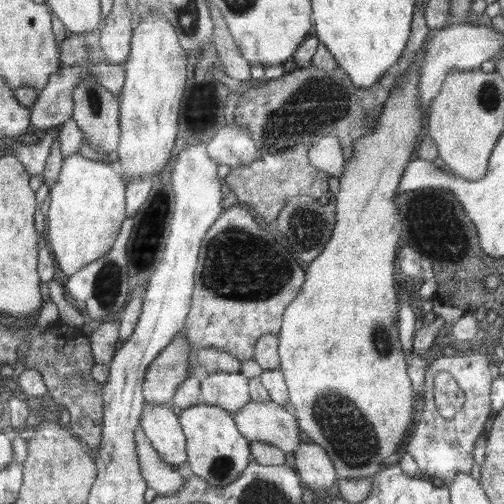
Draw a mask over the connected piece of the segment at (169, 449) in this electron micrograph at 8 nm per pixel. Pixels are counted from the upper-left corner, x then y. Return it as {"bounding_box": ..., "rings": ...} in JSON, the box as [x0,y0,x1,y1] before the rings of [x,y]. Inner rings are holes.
{"bounding_box":[141,403,188,469],"rings":[[[148,403],[141,426],[164,460],[178,469],[188,463],[188,436],[172,407]]]}

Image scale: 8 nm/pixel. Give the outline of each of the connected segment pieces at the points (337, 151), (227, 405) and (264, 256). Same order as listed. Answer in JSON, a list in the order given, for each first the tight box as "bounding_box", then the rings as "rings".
[{"bounding_box":[308,136,344,178],"rings":[[[323,136],[308,149],[309,162],[314,168],[324,171],[330,177],[340,178],[344,172],[343,146],[333,136]]]},{"bounding_box":[200,372,251,414],"rings":[[[214,372],[200,383],[201,402],[233,414],[251,401],[250,383],[241,373]]]},{"bounding_box":[186,204,304,363],"rings":[[[235,204],[223,212],[212,224],[211,230],[203,236],[203,246],[199,250],[200,268],[196,268],[196,290],[192,295],[186,326],[191,348],[214,348],[227,352],[242,363],[253,359],[260,336],[280,333],[284,311],[298,296],[304,284],[304,270],[292,258],[292,254],[262,228],[263,223],[249,208]]]}]

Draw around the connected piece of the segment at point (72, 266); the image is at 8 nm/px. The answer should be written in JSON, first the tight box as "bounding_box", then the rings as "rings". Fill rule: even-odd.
{"bounding_box":[46,153,129,277],"rings":[[[80,153],[64,161],[60,181],[51,188],[51,208],[46,222],[49,246],[68,277],[106,256],[116,245],[129,217],[127,188],[128,182],[116,165],[84,158]]]}

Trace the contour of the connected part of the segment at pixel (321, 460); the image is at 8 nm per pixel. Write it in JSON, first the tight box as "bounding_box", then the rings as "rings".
{"bounding_box":[294,441,338,497],"rings":[[[300,441],[294,451],[294,460],[294,471],[301,483],[327,497],[327,490],[338,478],[324,448],[312,441]]]}

